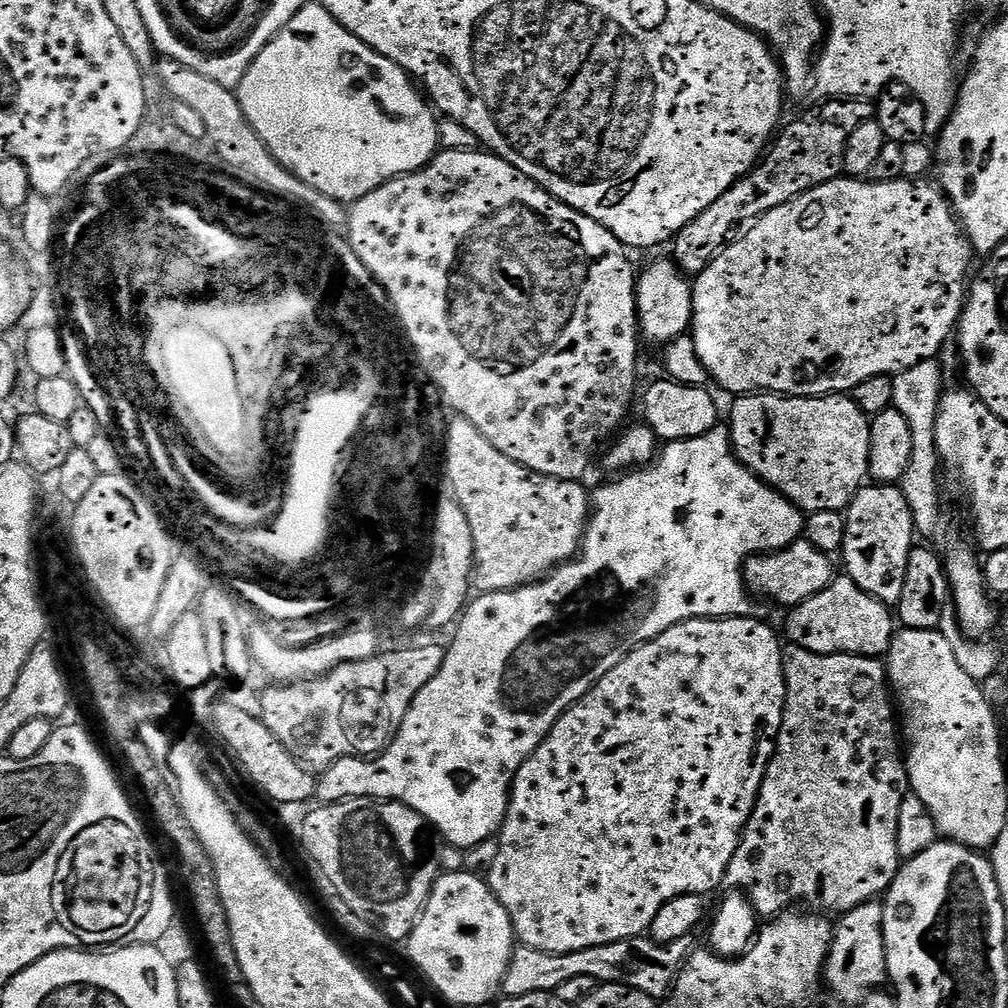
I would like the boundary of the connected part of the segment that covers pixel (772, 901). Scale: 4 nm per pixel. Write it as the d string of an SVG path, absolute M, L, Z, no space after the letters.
M788 646L784 648L784 680L788 685L776 749L772 760L768 763L748 825L740 835L740 845L734 850L734 858L730 858L723 887L728 890L743 890L750 903L756 907L757 917L760 918L779 916L781 912L800 905L812 910L823 910L828 914L833 914L832 912L843 914L862 906L868 900L883 897L900 872L902 863L898 854L898 806L902 806L902 798L909 795L910 785L906 760L902 755L902 744L898 739L898 720L894 715L894 700L890 695L888 670L885 661L875 656L851 656L845 652L823 656L805 648Z

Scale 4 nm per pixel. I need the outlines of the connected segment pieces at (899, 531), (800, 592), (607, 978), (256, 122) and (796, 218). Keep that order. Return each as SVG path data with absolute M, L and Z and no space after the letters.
M869 483L856 492L856 497L848 503L844 516L844 556L843 571L859 586L883 604L899 605L902 598L902 585L906 582L906 562L910 562L910 554L917 543L918 533L914 518L911 516L910 505L903 490L896 484Z
M801 538L795 540L789 548L781 548L779 552L748 557L744 562L744 584L753 597L766 596L776 604L785 604L785 609L791 610L832 584L832 560L829 553L818 550L818 546Z
M651 938L619 940L606 946L594 946L570 954L550 954L520 944L513 947L510 966L504 975L502 992L505 997L555 992L570 978L589 976L600 984L624 984L647 996L660 998L676 983L676 976L690 955L687 939L675 940L669 944L657 944Z
M310 2L297 14L291 22L277 34L267 46L260 51L258 58L242 77L238 85L238 95L240 105L254 130L266 142L266 146L280 161L302 182L314 186L322 194L341 202L351 202L370 194L378 186L382 186L395 176L405 176L411 172L416 172L419 168L425 168L432 161L440 148L438 138L438 116L430 107L429 101L418 91L417 85L413 83L407 72L400 68L390 58L378 54L368 44L364 44L354 34L350 34L342 27L337 20L324 8L323 3Z
M841 178L826 182L822 186L802 194L797 200L791 200L774 210L770 210L770 214L766 214L758 220L741 240L731 244L721 256L714 258L714 262L710 262L710 266L706 266L704 272L695 277L692 284L692 327L690 335L694 342L694 350L698 350L698 358L702 358L702 366L706 366L713 385L716 383L718 387L725 388L728 392L736 392L732 394L783 394L786 396L848 394L851 393L854 386L858 386L858 382L866 382L866 378L892 376L895 373L906 371L908 367L917 366L923 360L934 360L941 355L939 352L943 350L944 343L951 336L953 339L960 323L960 314L963 312L966 303L966 285L970 280L970 275L968 276L968 259L973 259L974 253L971 244L968 243L967 236L964 234L964 229L961 228L959 220L956 219L956 213L952 211L952 204L948 201L947 196L944 195L944 189L940 187L939 183L932 181L931 184L928 180L920 180L915 184L914 181L908 179L901 178L899 180L878 180L873 182L868 178Z

